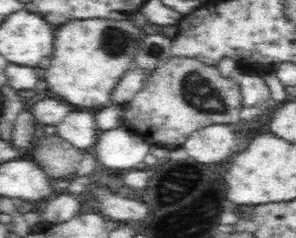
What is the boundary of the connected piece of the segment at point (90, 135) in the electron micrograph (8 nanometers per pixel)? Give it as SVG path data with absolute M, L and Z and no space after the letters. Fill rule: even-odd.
M73 109L56 125L56 133L79 150L94 147L98 141L99 127L91 111Z

